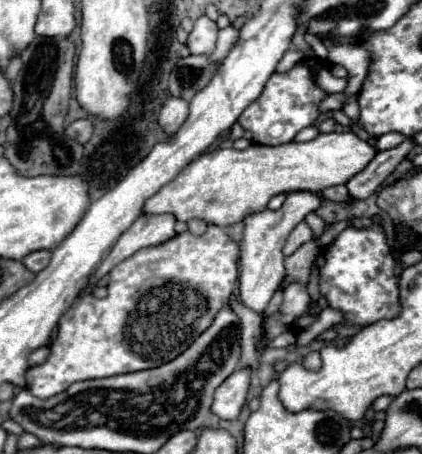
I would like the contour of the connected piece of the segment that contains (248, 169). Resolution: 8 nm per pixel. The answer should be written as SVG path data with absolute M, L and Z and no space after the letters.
M354 131L320 133L306 143L286 143L278 147L250 145L244 151L218 149L200 155L188 163L174 181L166 183L156 195L152 195L142 213L164 215L170 213L176 221L200 219L208 225L228 227L242 221L254 211L266 209L268 201L278 193L290 191L314 191L322 193L328 187L348 183L360 173L376 155L376 147L362 141Z

